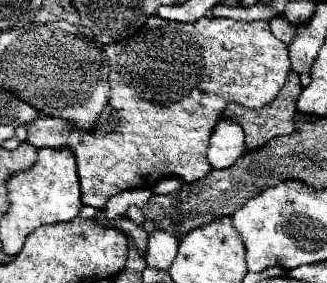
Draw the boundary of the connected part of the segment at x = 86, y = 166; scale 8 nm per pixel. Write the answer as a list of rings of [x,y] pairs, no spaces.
[[[149,17],[137,35],[129,37],[127,41],[107,45],[105,53],[111,65],[111,95],[93,129],[81,131],[75,129],[71,121],[55,117],[39,117],[27,125],[27,139],[31,145],[39,149],[65,147],[73,151],[79,169],[81,201],[83,205],[91,207],[105,207],[111,195],[127,189],[151,189],[151,179],[155,185],[157,181],[173,175],[185,183],[205,177],[211,171],[205,155],[209,135],[215,121],[223,115],[225,105],[239,103],[259,109],[261,105],[271,103],[291,71],[287,45],[271,33],[267,21],[245,23],[219,17],[201,17],[197,23],[177,23],[161,17]]]

